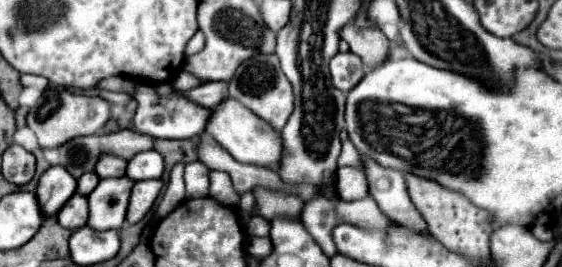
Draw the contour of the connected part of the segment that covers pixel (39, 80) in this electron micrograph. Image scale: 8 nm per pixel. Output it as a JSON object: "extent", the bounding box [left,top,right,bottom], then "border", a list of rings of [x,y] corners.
{"extent":[22,75,48,91],"border":[[[22,75],[22,85],[24,87],[38,87],[40,91],[44,91],[48,87],[48,79],[40,77],[40,75]]]}

